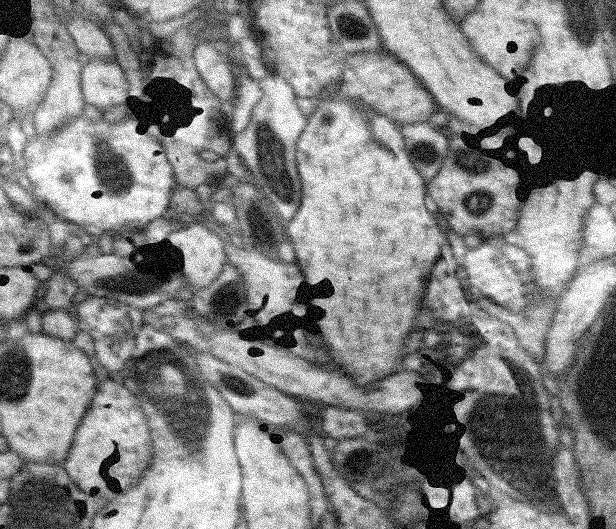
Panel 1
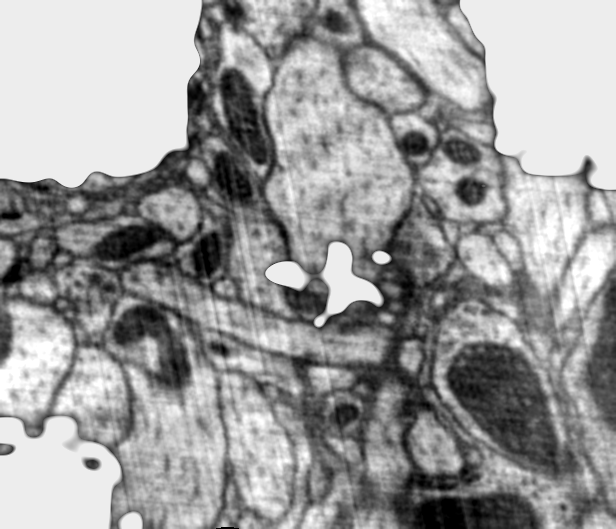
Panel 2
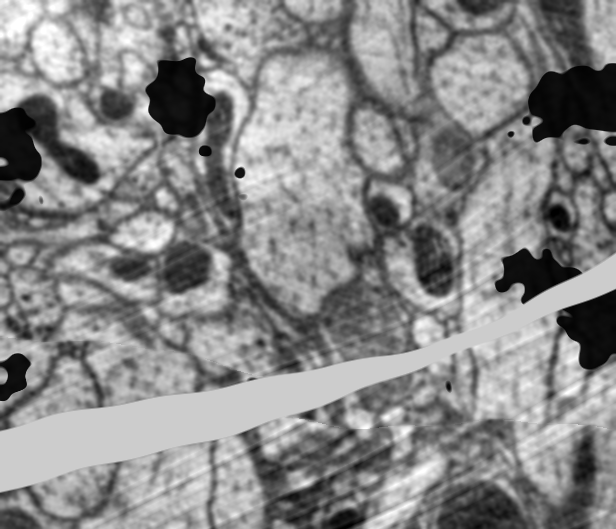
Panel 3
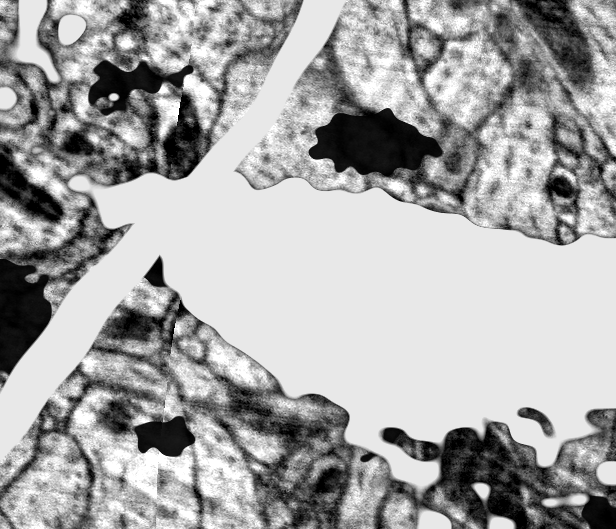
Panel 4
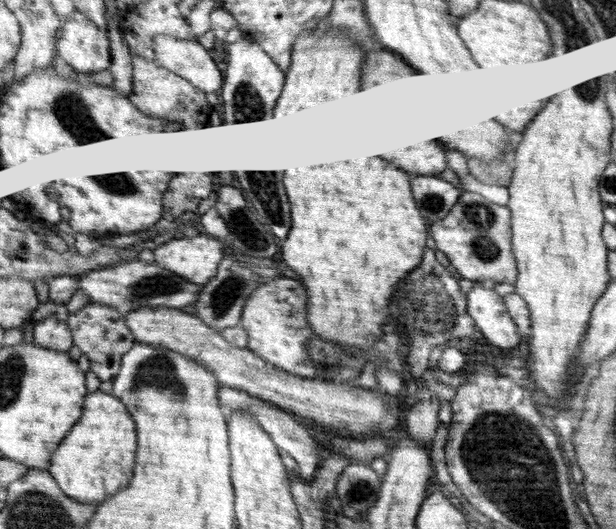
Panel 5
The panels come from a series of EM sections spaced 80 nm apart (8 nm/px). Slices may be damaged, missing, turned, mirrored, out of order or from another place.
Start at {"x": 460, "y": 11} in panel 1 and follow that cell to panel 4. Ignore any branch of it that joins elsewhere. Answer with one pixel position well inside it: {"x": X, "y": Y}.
{"x": 427, "y": 47}

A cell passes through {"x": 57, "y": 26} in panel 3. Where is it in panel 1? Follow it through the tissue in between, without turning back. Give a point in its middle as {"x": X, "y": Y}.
{"x": 104, "y": 84}

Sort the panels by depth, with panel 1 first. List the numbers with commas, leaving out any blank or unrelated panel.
1, 2, 5, 4, 3

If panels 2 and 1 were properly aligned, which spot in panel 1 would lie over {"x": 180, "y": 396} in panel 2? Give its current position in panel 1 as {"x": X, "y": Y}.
{"x": 197, "y": 433}

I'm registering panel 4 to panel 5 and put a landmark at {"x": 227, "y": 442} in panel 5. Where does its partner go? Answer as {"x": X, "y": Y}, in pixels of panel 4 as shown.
{"x": 191, "y": 453}

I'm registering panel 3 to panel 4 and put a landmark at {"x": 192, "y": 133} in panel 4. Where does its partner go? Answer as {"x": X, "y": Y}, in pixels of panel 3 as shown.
{"x": 222, "y": 138}

